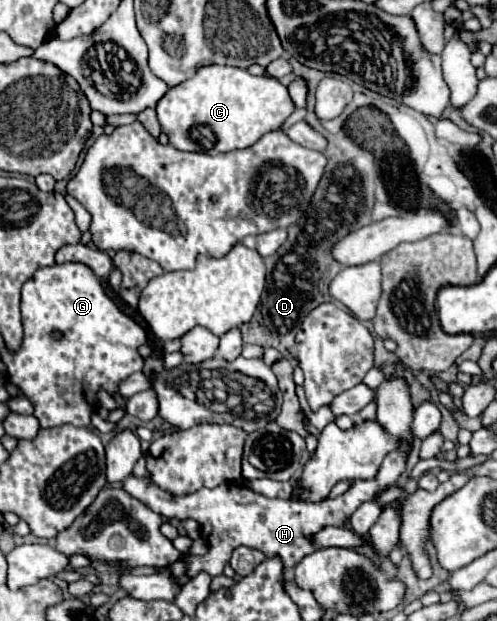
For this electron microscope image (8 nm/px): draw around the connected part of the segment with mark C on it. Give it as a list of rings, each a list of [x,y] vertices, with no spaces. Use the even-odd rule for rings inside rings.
[[[222,65],[200,67],[192,79],[186,79],[180,85],[168,89],[168,93],[156,105],[160,127],[168,135],[170,145],[180,151],[198,151],[208,155],[252,147],[262,135],[266,135],[268,131],[276,131],[292,111],[294,107],[288,99],[288,89],[278,79],[272,79],[268,75],[254,77],[246,69]]]

